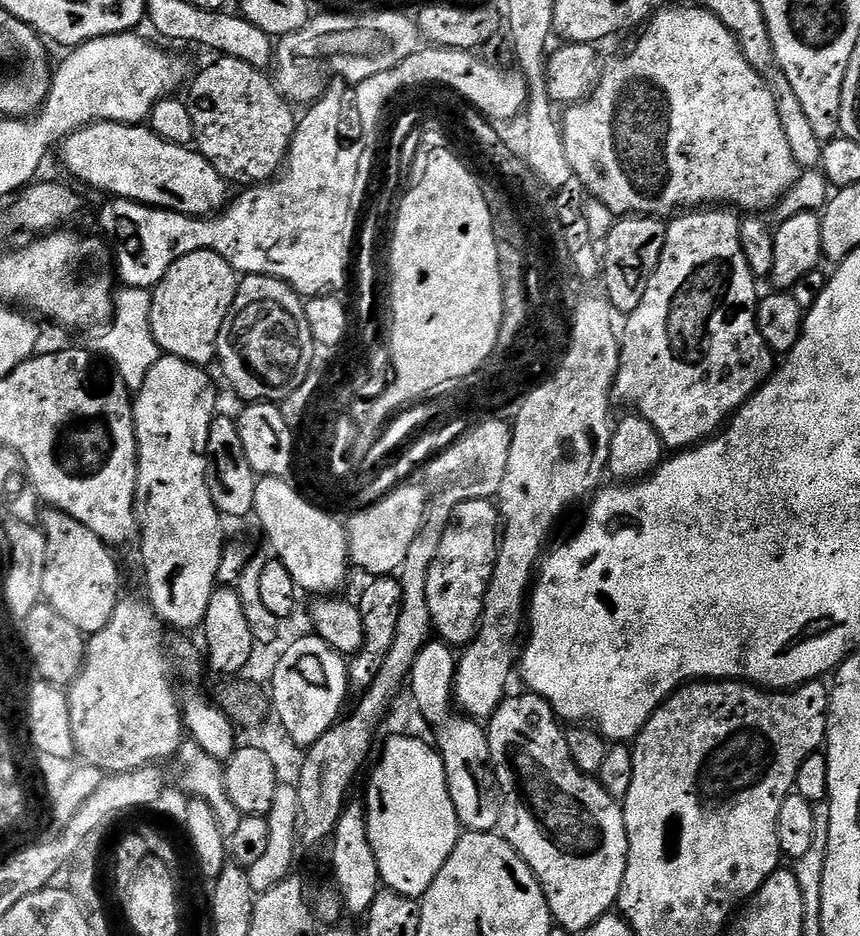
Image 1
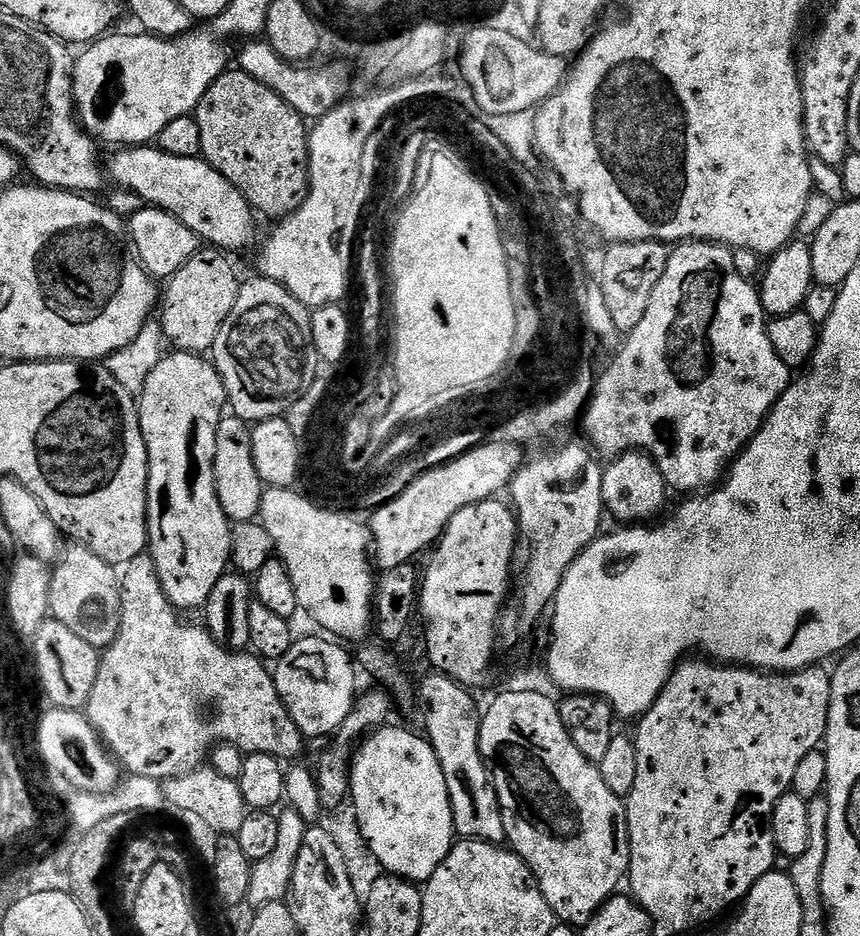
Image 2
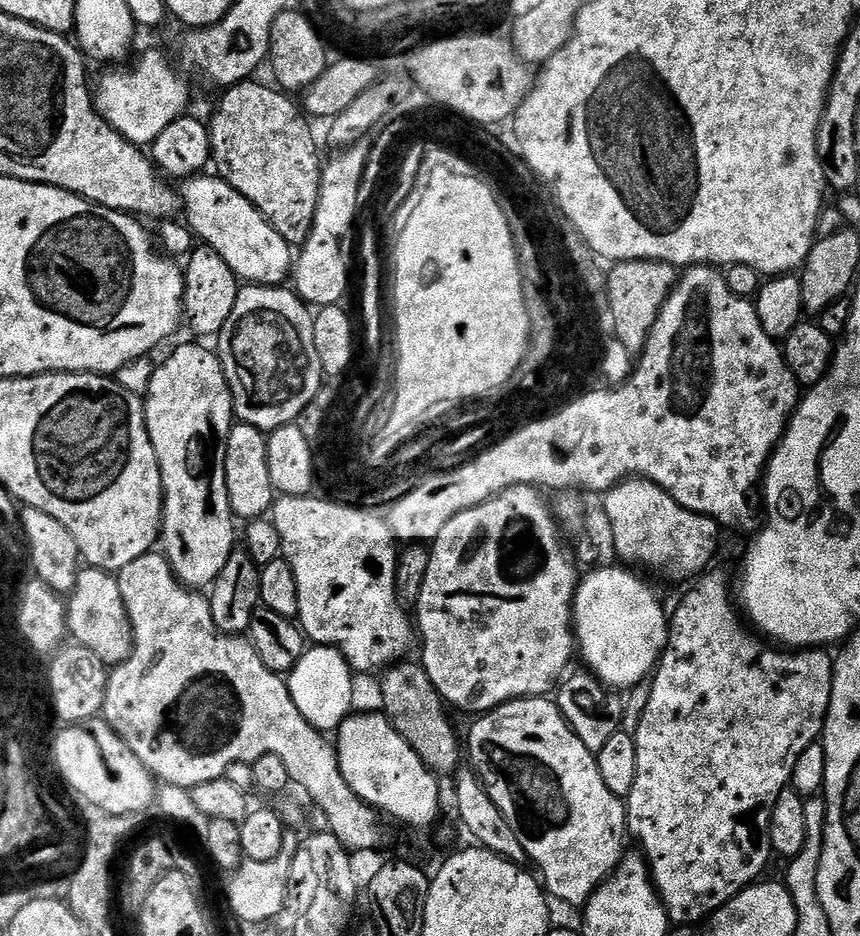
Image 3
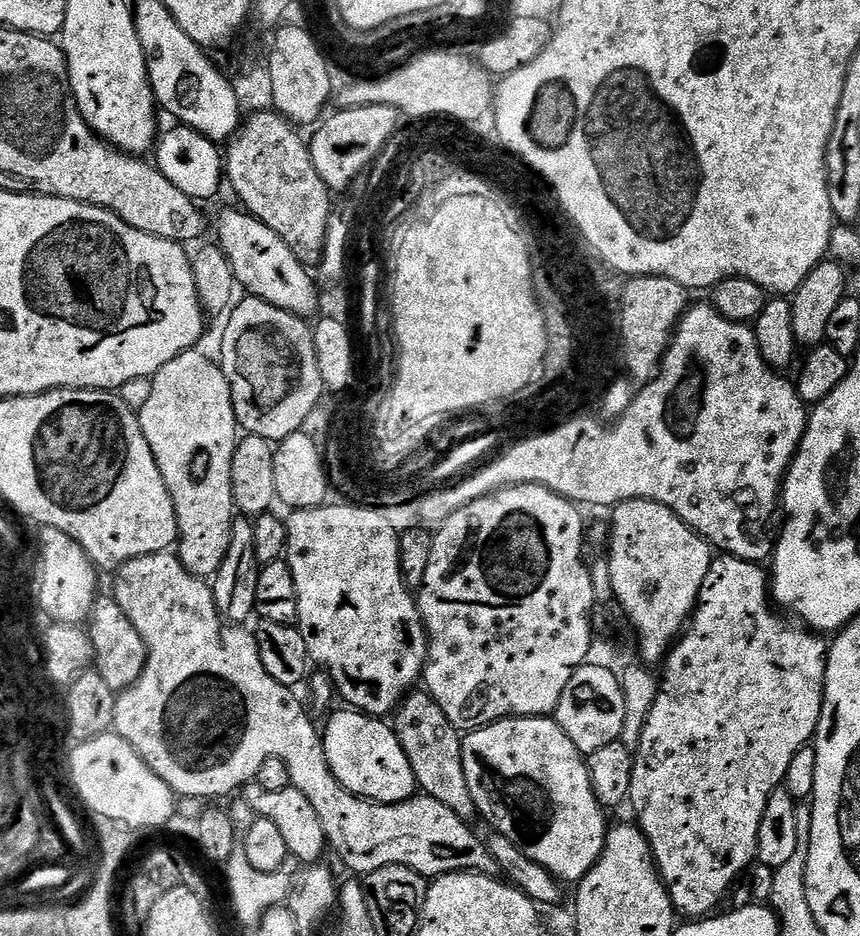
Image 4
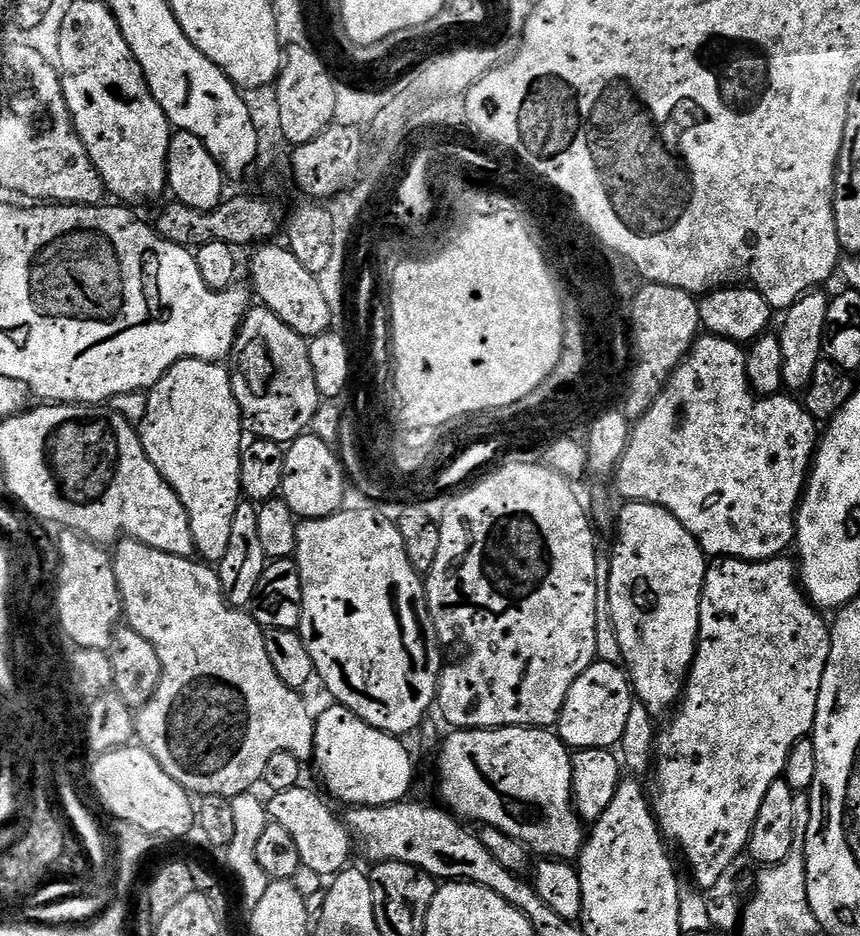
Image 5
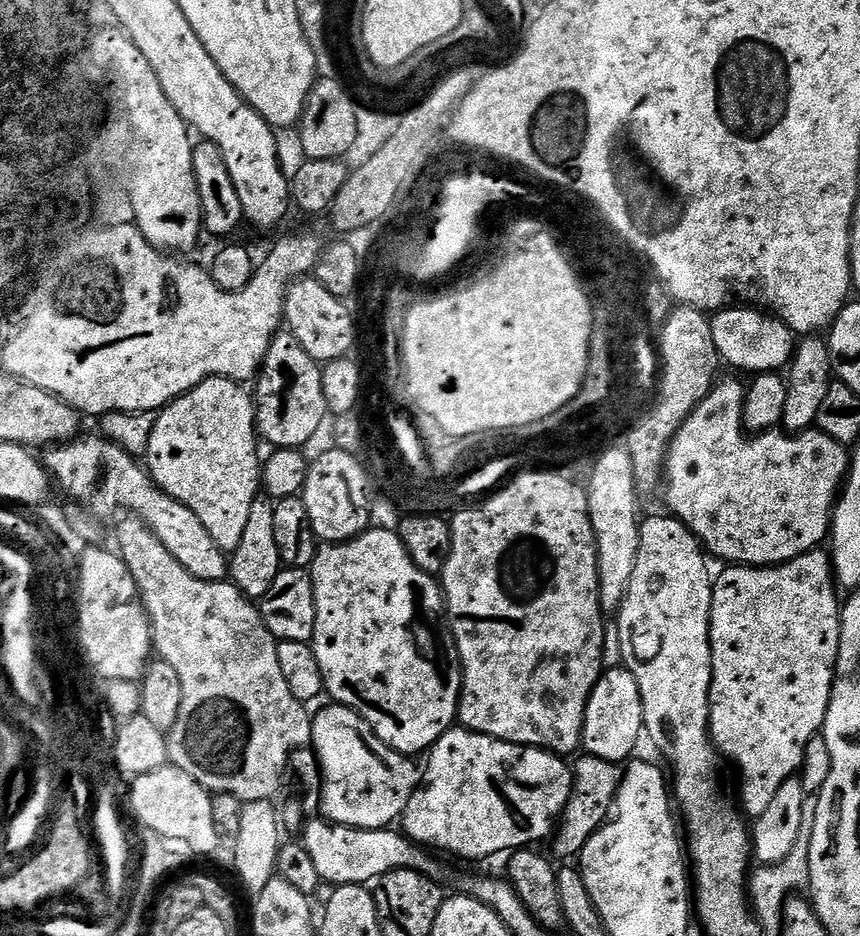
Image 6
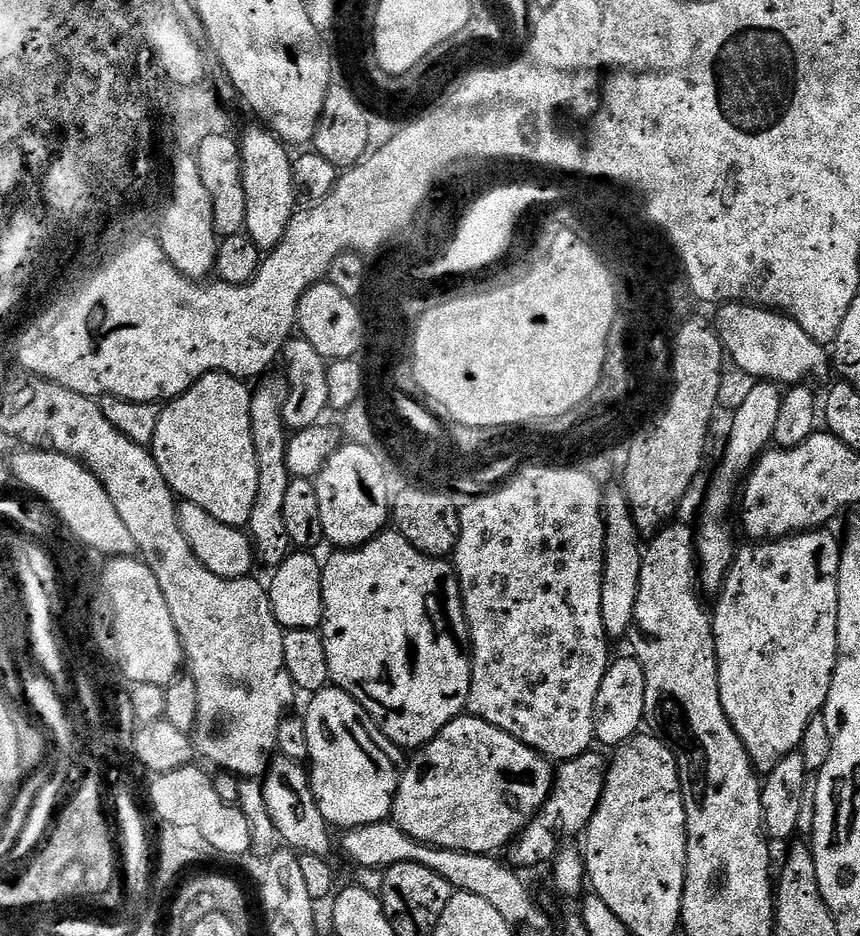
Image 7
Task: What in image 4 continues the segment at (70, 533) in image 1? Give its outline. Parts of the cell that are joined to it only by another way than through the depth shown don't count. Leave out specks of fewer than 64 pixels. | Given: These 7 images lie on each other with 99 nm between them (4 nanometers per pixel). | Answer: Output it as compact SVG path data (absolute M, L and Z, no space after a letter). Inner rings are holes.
M101 595L96 600L86 621L86 631L92 643L94 670L102 678L102 682L106 682L108 689L119 694L134 686L146 666L148 651L146 642L142 642L142 634L134 630L134 622L126 618L122 606L118 606L115 598Z

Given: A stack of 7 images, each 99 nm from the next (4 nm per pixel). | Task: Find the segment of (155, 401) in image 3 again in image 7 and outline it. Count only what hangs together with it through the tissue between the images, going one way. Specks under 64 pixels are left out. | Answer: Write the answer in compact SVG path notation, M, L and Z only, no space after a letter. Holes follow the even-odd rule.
M211 372L201 378L190 390L163 405L157 420L157 429L150 445L152 456L162 470L162 478L181 501L202 506L206 514L226 522L226 526L243 529L250 522L254 498L258 494L258 458L250 430L252 392L245 381L225 372Z

